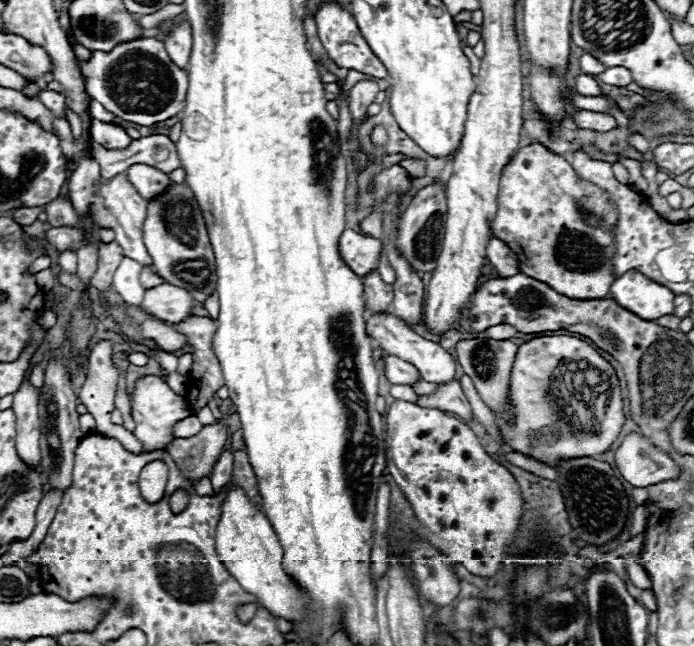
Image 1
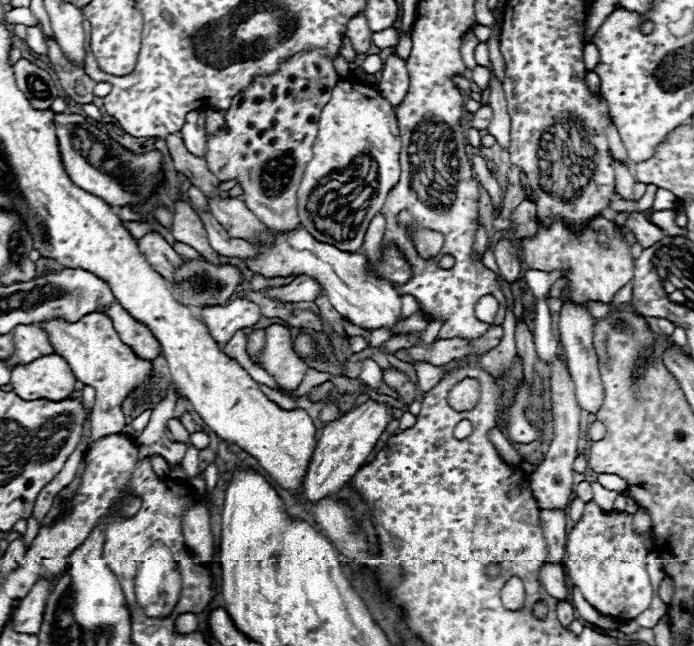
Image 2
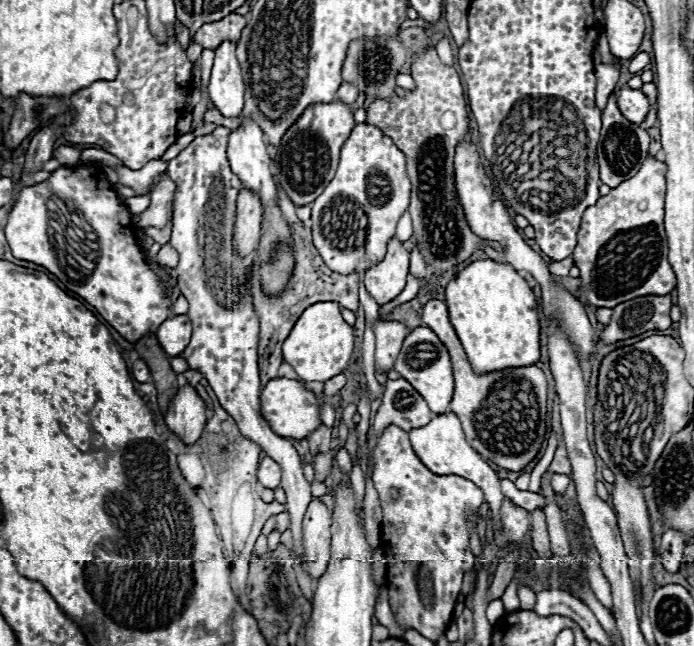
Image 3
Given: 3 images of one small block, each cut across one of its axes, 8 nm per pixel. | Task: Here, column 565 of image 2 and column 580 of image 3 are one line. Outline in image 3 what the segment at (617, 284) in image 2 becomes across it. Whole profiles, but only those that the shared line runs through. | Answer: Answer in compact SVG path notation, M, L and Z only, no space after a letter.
M648 158L634 178L612 188L610 194L586 208L574 248L574 262L580 268L582 292L596 308L614 308L638 296L664 296L676 286L668 264L668 242L664 234L664 182L666 164Z

